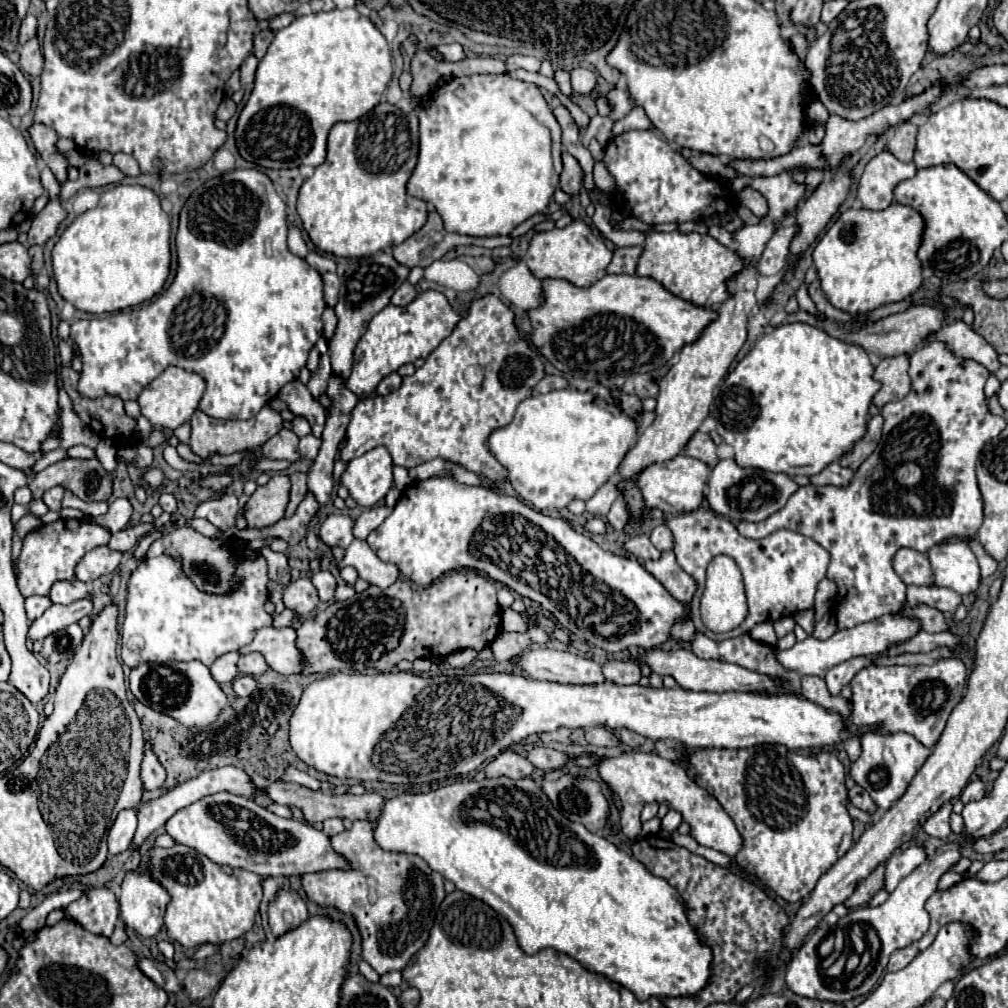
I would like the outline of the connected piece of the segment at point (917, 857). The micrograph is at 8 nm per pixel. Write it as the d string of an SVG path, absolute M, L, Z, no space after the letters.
M913 845L905 851L895 851L885 863L884 889L889 893L895 891L901 879L905 879L917 865L921 865L927 858L922 846Z

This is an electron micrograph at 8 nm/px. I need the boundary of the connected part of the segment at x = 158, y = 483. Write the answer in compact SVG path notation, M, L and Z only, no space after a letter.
M149 467L145 473L143 473L143 485L145 489L151 489L153 493L159 491L163 487L163 481L165 481L165 473L159 469L159 467Z

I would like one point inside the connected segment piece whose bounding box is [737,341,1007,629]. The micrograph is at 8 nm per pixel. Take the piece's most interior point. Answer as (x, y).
(919, 486)

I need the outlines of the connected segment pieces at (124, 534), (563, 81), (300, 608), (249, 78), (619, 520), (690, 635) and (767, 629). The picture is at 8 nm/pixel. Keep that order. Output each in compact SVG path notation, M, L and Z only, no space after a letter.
M143 523L143 525L135 527L135 529L123 529L123 531L117 531L117 533L111 535L107 547L113 549L113 551L125 553L125 551L129 551L129 549L135 547L135 541L141 539L141 535L151 533L151 531L155 531L155 529L157 529L157 525L153 525L153 523Z
M557 69L557 71L553 73L553 79L555 79L559 91L561 91L565 97L571 95L571 77L569 77L569 75L571 75L571 71L567 71L567 69Z
M299 577L297 581L291 581L287 585L287 591L283 595L283 603L285 607L291 607L299 613L299 617L309 615L317 605L319 605L319 597L317 597L317 589L313 587L309 577Z
M249 55L245 61L243 61L243 65L241 65L241 83L243 85L253 85L253 81L255 81L255 71L257 71L257 59L255 59L255 55Z
M617 497L617 501L613 503L611 511L607 513L607 523L609 523L615 531L623 531L623 527L625 527L627 521L629 521L629 513L627 513L625 501L623 501L623 497Z
M687 619L683 625L675 625L673 627L673 639L681 639L681 641L693 641L695 639L695 629L693 629L693 621Z
M761 623L761 625L755 625L749 633L755 641L761 641L761 643L767 643L767 645L777 645L777 635L773 631L773 625L771 623Z

